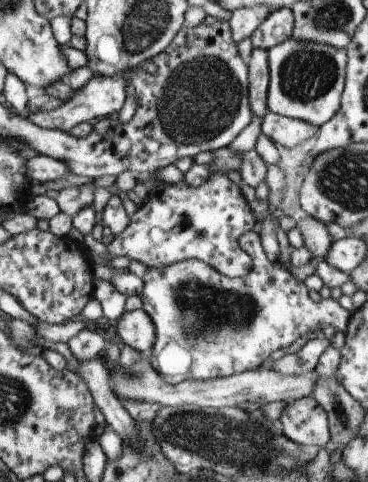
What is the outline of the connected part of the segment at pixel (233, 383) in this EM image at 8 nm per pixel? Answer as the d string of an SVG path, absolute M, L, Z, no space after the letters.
M148 354L142 355L137 362L133 362L131 366L125 368L119 364L109 364L109 375L113 394L119 400L147 402L147 404L159 404L159 406L170 407L189 404L211 408L246 407L247 404L263 405L269 402L311 397L313 388L315 388L315 382L319 378L319 374L315 370L311 370L309 374L289 376L262 366L257 368L257 370L247 370L247 372L233 374L227 378L215 378L208 381L184 380L172 385L165 382L153 370Z

